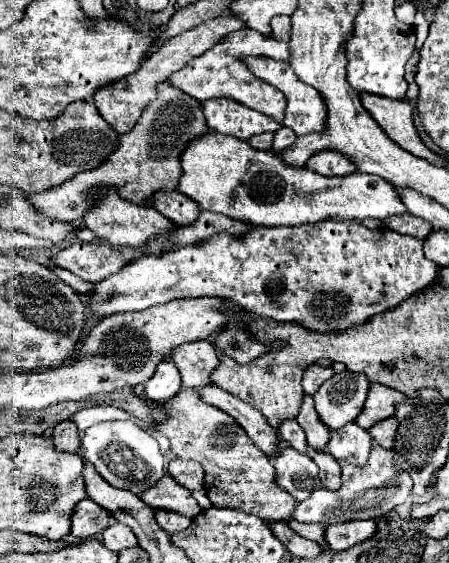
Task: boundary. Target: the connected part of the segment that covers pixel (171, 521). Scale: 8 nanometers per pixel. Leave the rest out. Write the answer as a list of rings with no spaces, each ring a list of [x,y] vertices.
[[[156,509],[154,513],[156,513],[156,515],[154,515],[154,517],[156,517],[156,523],[158,523],[168,535],[178,533],[178,531],[184,531],[184,529],[188,529],[188,525],[190,525],[190,519],[184,517],[184,515],[180,515],[180,513],[166,511],[166,509]]]

